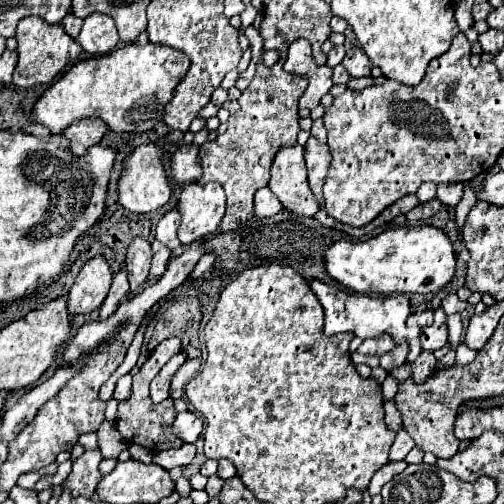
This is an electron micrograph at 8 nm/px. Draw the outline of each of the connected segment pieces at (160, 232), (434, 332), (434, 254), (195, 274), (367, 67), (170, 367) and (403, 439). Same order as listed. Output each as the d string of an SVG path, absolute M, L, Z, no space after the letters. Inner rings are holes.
M171 209L169 213L165 213L165 215L161 217L161 221L159 221L157 227L155 227L155 239L157 239L159 243L163 243L165 247L169 247L171 251L175 251L175 249L181 245L181 241L177 239L179 221L181 221L181 217L179 217L177 209Z
M439 307L433 311L435 321L429 327L421 329L421 345L425 351L441 349L449 341L449 329L447 329L447 313Z
M433 225L387 229L361 243L337 241L325 253L327 273L357 293L437 293L455 277L457 255L449 235Z
M212 253L204 254L188 278L190 278L192 281L195 281L199 277L201 277L201 275L205 271L210 269L213 266L214 262L215 262L215 255L214 254L212 254Z
M351 49L343 59L343 67L349 71L351 77L367 77L371 75L373 65L369 63L369 59L363 55L361 49Z
M177 353L171 361L167 361L163 365L163 369L151 381L151 399L153 399L153 403L161 403L161 401L165 401L169 397L169 381L175 375L175 371L183 365L183 361L185 361L185 355Z
M399 431L397 433L397 439L395 439L395 443L391 445L391 453L389 453L389 459L391 461L401 461L401 459L405 459L405 455L411 451L415 447L415 443L413 443L413 439L409 437L409 433L407 431Z

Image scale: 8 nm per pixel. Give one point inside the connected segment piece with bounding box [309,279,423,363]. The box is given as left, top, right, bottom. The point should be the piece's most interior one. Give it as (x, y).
(362, 315)

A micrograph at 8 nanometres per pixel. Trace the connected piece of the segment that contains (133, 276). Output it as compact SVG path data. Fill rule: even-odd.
M135 239L127 249L127 261L125 261L125 269L129 275L129 291L135 291L147 279L149 265L151 265L149 241Z

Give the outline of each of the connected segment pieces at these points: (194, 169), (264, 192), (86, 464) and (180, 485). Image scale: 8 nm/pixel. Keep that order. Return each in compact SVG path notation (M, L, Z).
M195 143L177 147L177 151L171 155L171 177L173 177L173 181L177 181L179 185L199 181L201 161L199 161L197 153L199 153L199 147Z
M269 187L265 189L259 189L255 193L255 215L257 217L271 217L275 213L279 213L283 209L281 201L275 199L275 195L271 193Z
M93 449L93 451L85 451L79 459L73 461L73 471L63 481L63 487L67 487L75 499L77 497L85 497L85 499L95 497L97 483L101 481L101 475L97 469L101 459L103 459L101 451Z
M175 467L175 469L171 469L169 473L171 473L173 479L175 479L175 491L177 491L181 497L189 497L191 485L189 485L189 481L181 475L181 467Z

